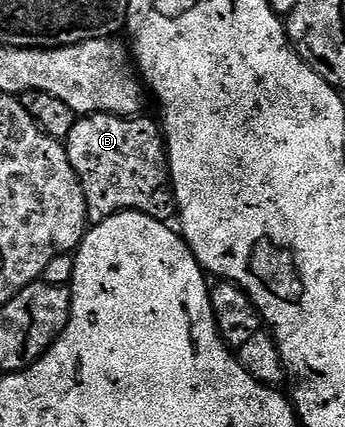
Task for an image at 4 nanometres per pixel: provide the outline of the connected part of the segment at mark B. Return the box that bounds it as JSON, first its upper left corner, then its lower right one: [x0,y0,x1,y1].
[63,115,179,223]

